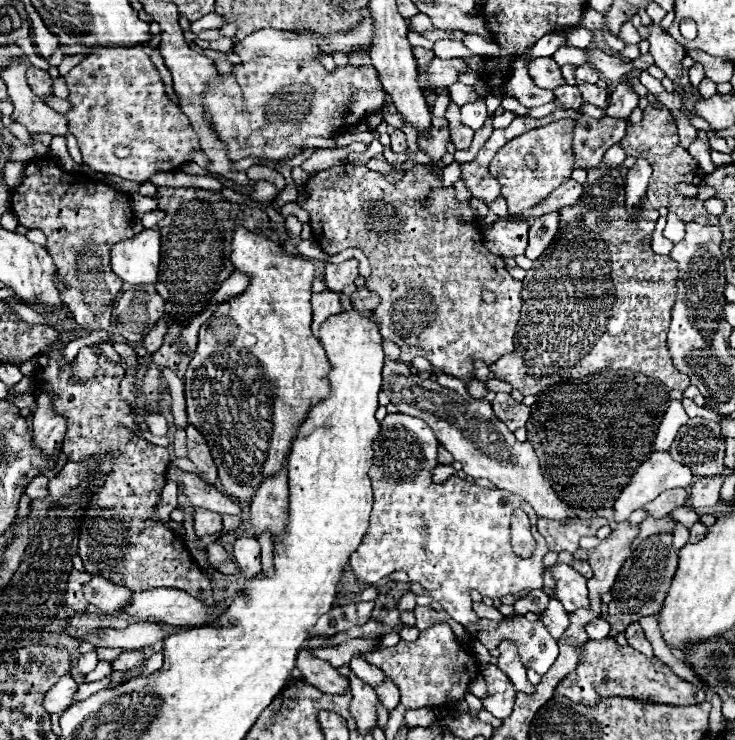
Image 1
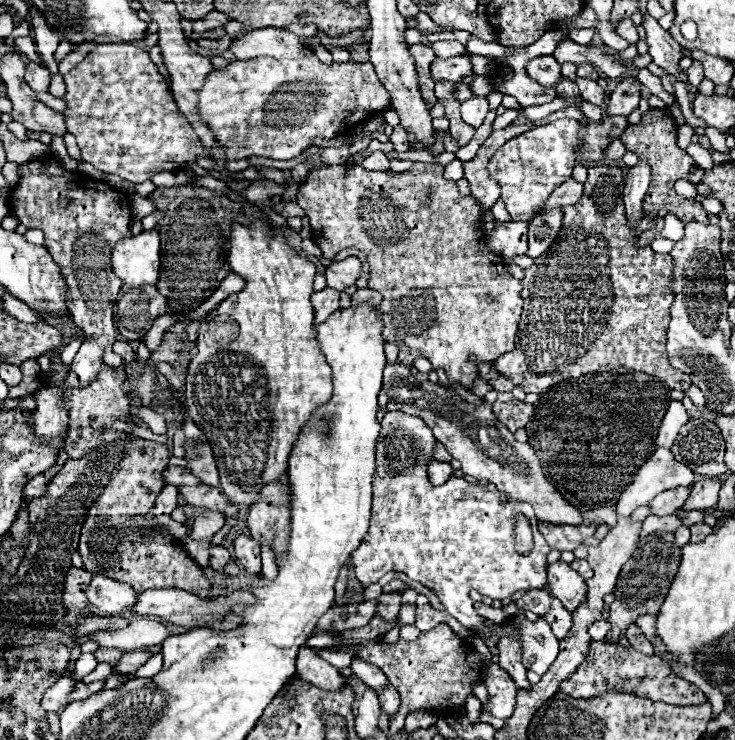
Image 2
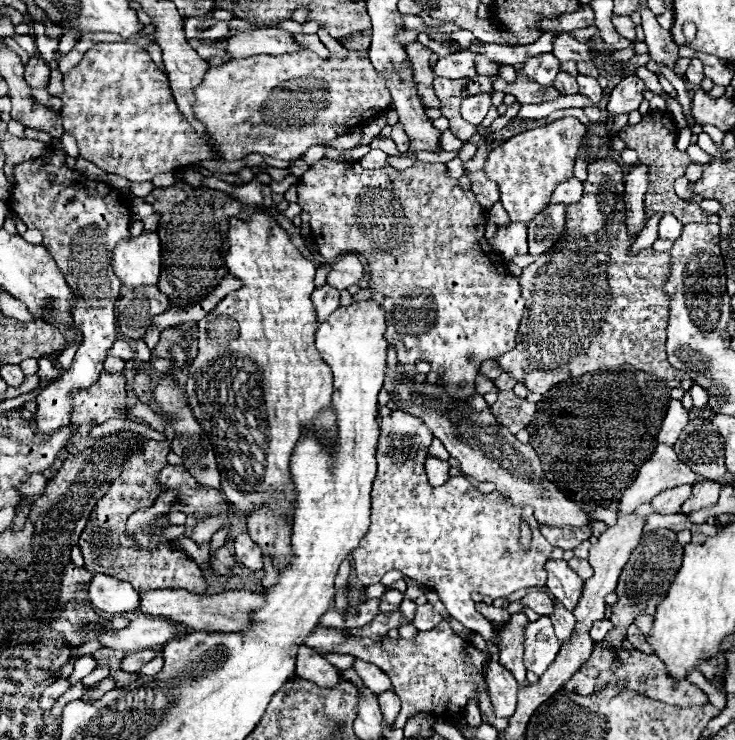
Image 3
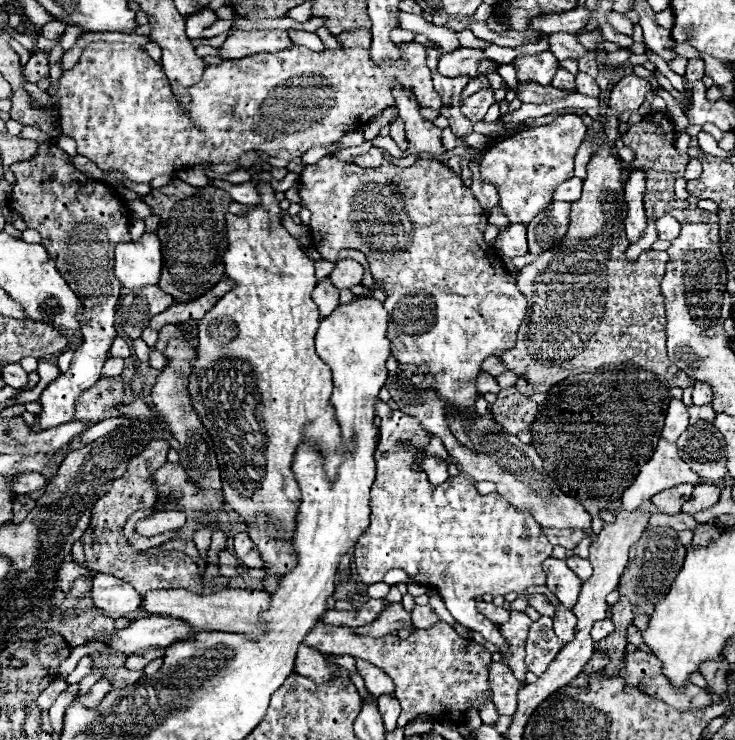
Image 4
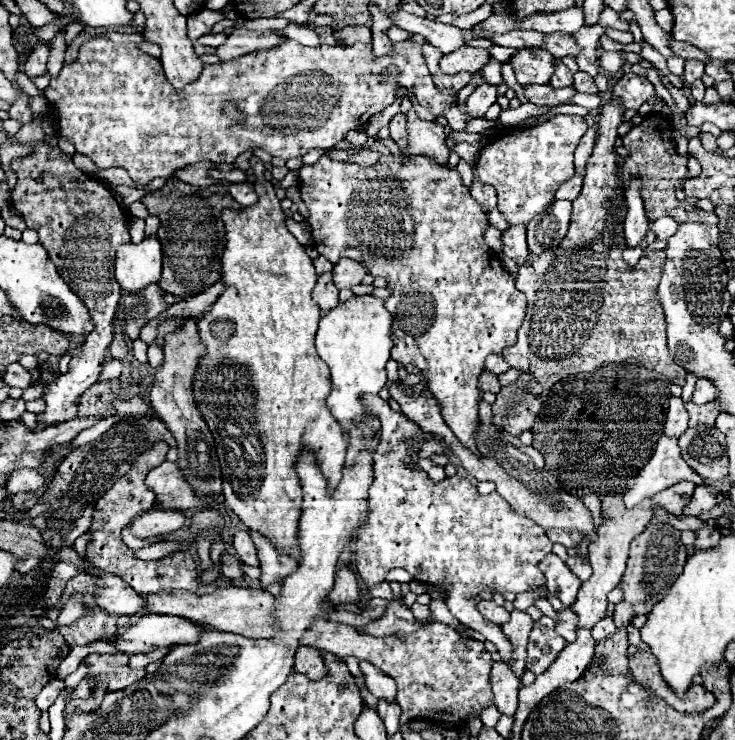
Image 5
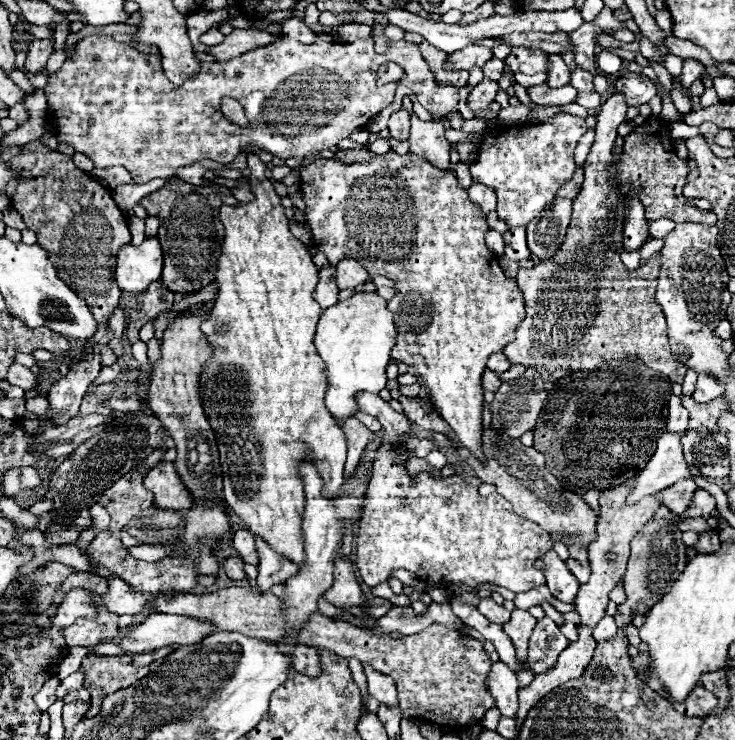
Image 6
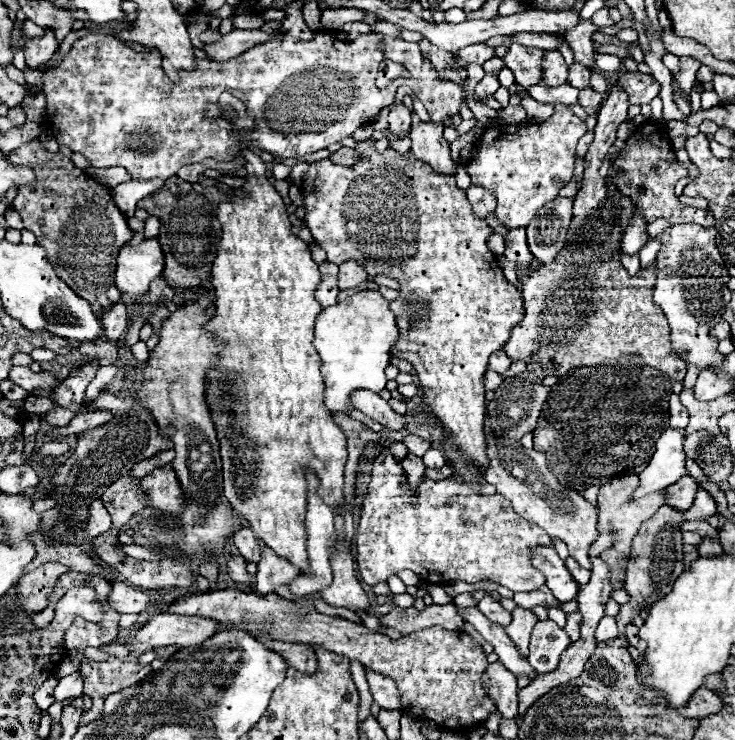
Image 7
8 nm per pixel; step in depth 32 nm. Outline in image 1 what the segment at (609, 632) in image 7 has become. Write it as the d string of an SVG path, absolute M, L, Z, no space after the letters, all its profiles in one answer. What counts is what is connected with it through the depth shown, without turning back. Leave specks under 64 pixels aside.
M594 618L594 622L588 622L588 624L584 626L584 630L586 630L586 634L588 634L592 640L602 640L602 638L608 636L610 624L608 624L606 620L602 620L602 618Z

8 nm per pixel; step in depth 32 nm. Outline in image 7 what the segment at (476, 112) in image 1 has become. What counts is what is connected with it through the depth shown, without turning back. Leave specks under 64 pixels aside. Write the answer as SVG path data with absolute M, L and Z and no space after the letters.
M486 74L482 80L480 80L480 84L474 88L474 94L472 94L472 98L476 100L476 102L480 102L482 104L482 100L486 98L486 96L494 96L494 92L500 88L500 84L498 84L498 78L494 78L494 76L490 76L490 74Z

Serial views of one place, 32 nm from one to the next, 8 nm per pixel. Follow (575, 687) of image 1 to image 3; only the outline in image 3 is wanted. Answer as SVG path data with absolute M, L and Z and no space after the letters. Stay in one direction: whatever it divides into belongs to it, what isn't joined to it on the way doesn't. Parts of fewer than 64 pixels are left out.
M594 644L594 650L590 654L590 658L582 664L582 670L578 670L578 674L574 674L574 678L570 678L570 682L564 682L564 690L572 690L576 694L594 694L602 688L606 688L608 684L618 684L622 688L634 690L642 696L672 704L672 706L704 706L708 704L708 696L694 684L690 684L688 680L684 682L674 682L674 678L670 678L664 662L658 656L648 656L642 654L640 650L614 650L614 648L604 648L602 644Z

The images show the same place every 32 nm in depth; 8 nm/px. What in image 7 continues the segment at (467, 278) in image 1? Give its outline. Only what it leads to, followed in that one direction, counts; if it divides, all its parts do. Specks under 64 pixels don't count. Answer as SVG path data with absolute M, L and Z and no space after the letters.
M372 140L358 142L356 146L364 154L364 158L358 160L354 166L340 166L340 164L330 162L330 158L318 160L318 162L312 162L310 164L308 172L302 178L304 204L306 204L306 218L304 218L304 222L310 228L314 240L328 254L328 262L340 264L340 262L346 262L346 260L356 260L356 262L360 262L366 268L366 272L370 276L386 276L386 278L398 280L398 284L400 284L400 296L394 302L390 302L390 310L396 316L396 324L398 324L400 336L398 336L398 342L392 346L392 356L394 358L400 358L400 360L406 360L406 362L410 362L414 366L414 370L418 374L418 380L420 380L420 388L422 388L422 402L426 406L430 406L430 410L432 410L430 414L434 414L446 426L444 448L446 448L446 454L450 458L450 466L454 470L452 476L454 478L462 478L466 482L478 480L480 474L476 474L476 470L470 466L470 462L476 462L482 468L488 466L486 444L484 444L484 412L486 412L486 400L484 400L484 382L482 382L482 378L484 378L484 372L488 368L488 356L494 354L494 352L498 352L498 350L502 350L502 346L510 340L512 328L518 326L522 322L522 318L524 318L522 292L504 278L502 268L496 262L496 256L486 246L486 238L492 232L492 228L486 224L486 220L474 216L472 206L470 206L468 198L466 198L466 192L456 186L456 178L454 176L450 176L450 174L438 174L436 170L432 170L430 164L414 158L414 154L410 154L410 152L398 154L396 150L388 148L386 152L378 154L374 150L374 142Z

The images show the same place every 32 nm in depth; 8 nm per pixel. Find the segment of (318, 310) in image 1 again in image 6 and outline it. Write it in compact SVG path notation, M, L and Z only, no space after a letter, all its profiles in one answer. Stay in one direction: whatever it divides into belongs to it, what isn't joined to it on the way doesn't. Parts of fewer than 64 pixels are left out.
M334 266L330 268L324 268L320 272L320 282L314 290L314 300L320 304L322 310L338 304L338 288L336 288L336 282L334 282Z

